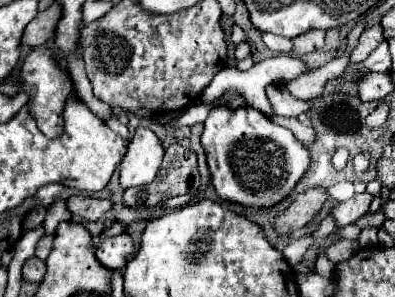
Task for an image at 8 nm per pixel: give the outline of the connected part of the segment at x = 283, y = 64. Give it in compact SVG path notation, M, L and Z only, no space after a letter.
M279 55L279 57L273 57L273 59L265 59L265 61L257 63L257 65L253 65L249 71L237 71L235 67L223 67L223 71L219 71L215 75L215 79L205 87L205 91L203 91L201 97L203 97L203 103L211 103L211 101L223 97L225 93L229 93L231 89L237 89L245 97L245 101L247 101L249 107L253 107L253 109L257 109L257 111L265 115L273 115L274 112L272 107L269 106L267 95L265 95L263 89L269 83L287 85L289 81L293 81L295 77L299 77L299 75L303 75L307 71L309 71L309 65L305 61L301 61L299 57L295 57L295 55Z

